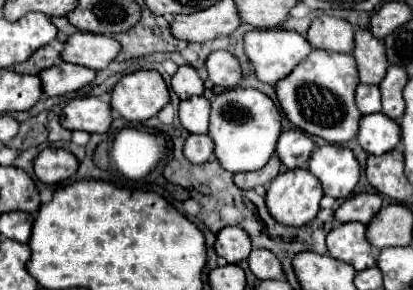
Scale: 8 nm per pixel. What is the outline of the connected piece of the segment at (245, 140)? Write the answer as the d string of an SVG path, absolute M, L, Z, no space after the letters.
M229 89L211 99L209 135L215 143L219 165L231 173L257 171L275 153L275 143L281 133L281 115L275 103L257 89Z

